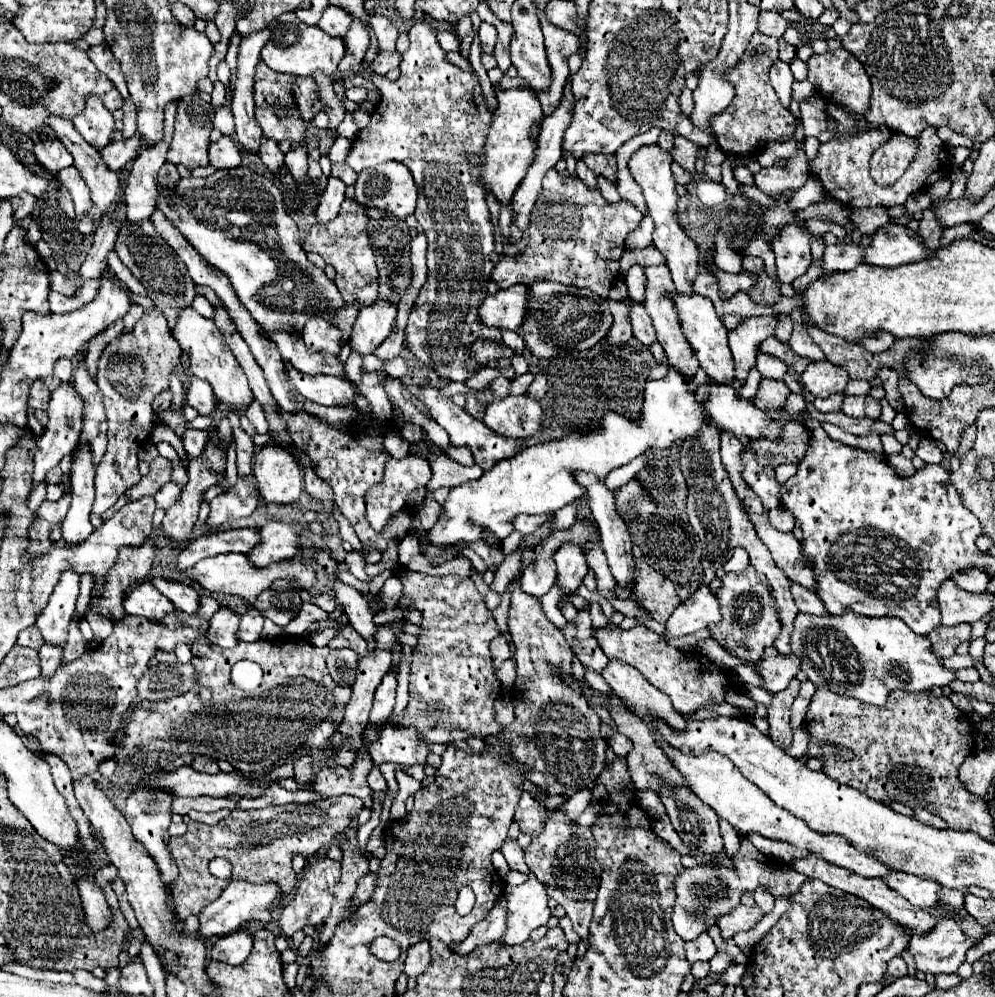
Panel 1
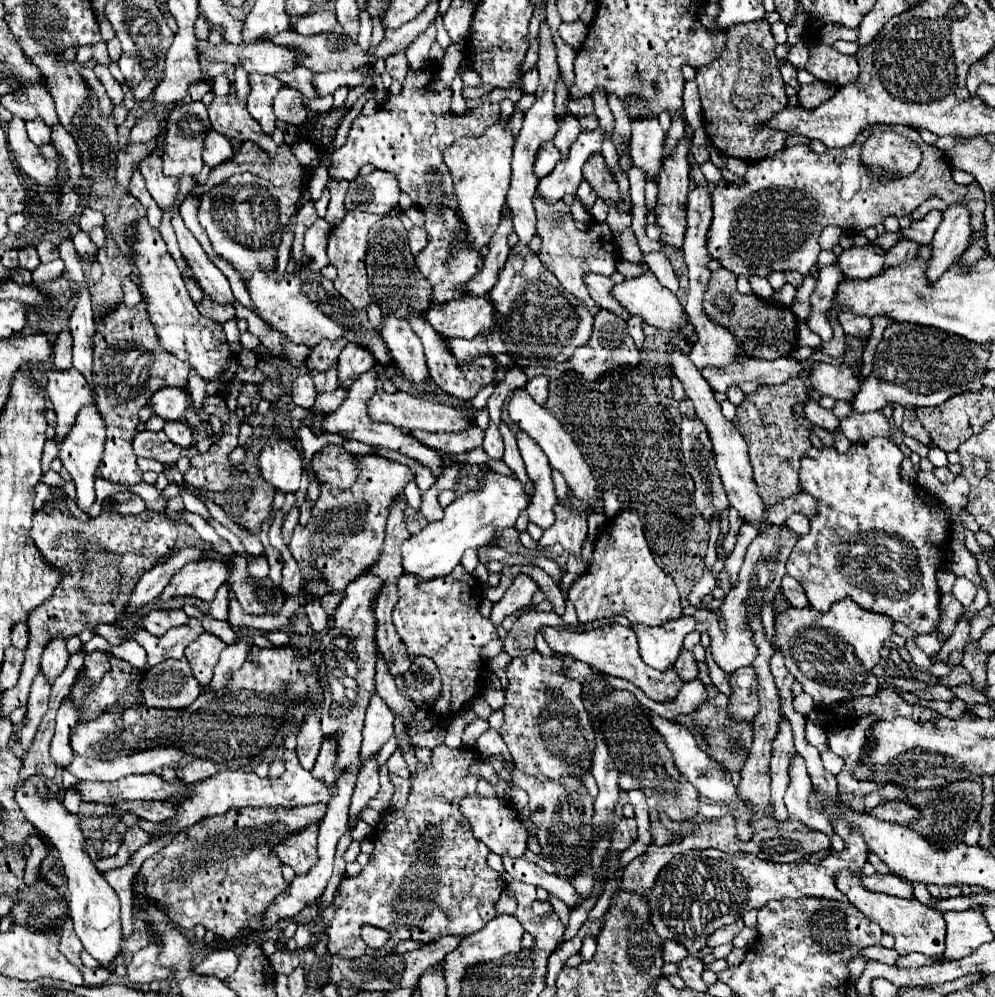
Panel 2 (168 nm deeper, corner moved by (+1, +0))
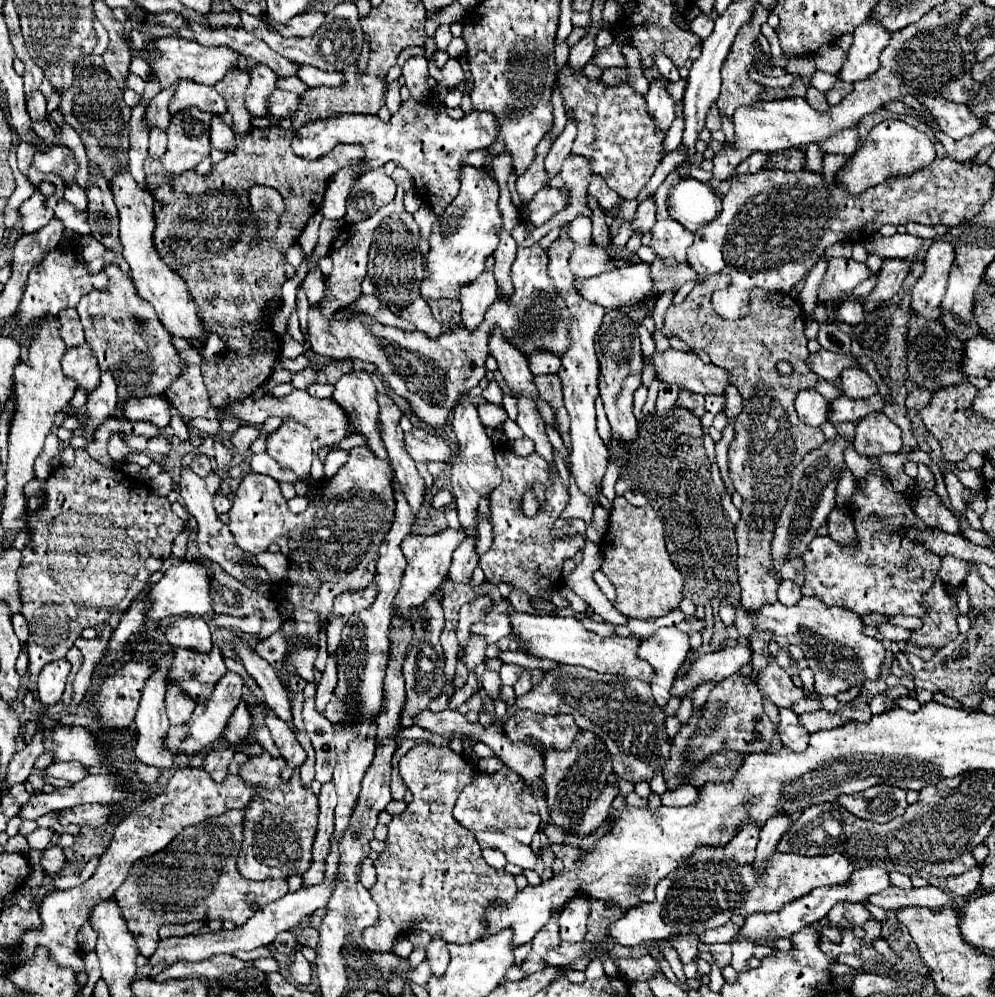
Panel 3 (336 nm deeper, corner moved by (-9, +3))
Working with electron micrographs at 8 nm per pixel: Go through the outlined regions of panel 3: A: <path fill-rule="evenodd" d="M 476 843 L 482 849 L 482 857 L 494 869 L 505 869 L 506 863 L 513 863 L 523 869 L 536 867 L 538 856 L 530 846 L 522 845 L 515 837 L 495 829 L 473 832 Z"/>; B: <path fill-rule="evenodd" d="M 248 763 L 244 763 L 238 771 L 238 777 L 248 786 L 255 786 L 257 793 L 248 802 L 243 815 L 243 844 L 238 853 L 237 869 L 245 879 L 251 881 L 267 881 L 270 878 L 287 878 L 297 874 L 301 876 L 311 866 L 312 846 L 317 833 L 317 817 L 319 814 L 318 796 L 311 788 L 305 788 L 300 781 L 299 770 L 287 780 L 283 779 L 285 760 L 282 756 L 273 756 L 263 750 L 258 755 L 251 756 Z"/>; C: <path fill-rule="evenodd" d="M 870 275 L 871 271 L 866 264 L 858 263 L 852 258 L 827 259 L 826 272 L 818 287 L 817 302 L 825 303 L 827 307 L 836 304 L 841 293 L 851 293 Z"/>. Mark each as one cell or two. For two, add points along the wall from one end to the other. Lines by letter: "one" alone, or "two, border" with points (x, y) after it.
A: two, border (482, 850), (486, 847), (496, 848), (507, 862)
B: one
C: one

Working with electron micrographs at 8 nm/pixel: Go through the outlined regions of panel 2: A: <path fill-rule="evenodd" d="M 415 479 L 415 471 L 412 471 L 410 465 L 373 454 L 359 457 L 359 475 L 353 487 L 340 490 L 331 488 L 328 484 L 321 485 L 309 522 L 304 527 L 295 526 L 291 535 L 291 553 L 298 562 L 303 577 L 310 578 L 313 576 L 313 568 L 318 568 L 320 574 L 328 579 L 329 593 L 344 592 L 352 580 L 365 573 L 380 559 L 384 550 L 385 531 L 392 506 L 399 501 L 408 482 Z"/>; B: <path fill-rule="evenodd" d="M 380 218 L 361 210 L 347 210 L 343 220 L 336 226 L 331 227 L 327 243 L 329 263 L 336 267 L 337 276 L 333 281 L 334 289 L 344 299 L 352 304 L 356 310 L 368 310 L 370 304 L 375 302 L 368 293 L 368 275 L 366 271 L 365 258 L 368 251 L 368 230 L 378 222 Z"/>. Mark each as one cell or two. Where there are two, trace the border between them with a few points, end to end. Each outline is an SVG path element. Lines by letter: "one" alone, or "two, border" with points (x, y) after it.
A: one
B: one

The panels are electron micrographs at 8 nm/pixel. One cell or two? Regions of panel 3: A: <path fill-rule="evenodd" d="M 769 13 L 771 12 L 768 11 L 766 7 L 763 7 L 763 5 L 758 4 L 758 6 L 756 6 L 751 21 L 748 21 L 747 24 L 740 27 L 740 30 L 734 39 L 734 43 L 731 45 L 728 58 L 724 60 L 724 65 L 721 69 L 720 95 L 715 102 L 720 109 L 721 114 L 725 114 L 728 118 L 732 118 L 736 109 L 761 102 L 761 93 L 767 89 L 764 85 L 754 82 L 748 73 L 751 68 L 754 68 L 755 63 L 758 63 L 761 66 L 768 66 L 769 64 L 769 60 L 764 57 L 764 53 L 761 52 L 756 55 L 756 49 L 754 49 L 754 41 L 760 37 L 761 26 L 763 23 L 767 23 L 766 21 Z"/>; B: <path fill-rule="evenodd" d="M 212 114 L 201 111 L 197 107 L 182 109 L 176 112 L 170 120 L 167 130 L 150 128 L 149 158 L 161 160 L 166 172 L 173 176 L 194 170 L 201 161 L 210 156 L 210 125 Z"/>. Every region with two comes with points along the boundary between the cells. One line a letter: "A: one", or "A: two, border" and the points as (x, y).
A: one
B: two, border (167, 130), (166, 150), (161, 155), (161, 159)

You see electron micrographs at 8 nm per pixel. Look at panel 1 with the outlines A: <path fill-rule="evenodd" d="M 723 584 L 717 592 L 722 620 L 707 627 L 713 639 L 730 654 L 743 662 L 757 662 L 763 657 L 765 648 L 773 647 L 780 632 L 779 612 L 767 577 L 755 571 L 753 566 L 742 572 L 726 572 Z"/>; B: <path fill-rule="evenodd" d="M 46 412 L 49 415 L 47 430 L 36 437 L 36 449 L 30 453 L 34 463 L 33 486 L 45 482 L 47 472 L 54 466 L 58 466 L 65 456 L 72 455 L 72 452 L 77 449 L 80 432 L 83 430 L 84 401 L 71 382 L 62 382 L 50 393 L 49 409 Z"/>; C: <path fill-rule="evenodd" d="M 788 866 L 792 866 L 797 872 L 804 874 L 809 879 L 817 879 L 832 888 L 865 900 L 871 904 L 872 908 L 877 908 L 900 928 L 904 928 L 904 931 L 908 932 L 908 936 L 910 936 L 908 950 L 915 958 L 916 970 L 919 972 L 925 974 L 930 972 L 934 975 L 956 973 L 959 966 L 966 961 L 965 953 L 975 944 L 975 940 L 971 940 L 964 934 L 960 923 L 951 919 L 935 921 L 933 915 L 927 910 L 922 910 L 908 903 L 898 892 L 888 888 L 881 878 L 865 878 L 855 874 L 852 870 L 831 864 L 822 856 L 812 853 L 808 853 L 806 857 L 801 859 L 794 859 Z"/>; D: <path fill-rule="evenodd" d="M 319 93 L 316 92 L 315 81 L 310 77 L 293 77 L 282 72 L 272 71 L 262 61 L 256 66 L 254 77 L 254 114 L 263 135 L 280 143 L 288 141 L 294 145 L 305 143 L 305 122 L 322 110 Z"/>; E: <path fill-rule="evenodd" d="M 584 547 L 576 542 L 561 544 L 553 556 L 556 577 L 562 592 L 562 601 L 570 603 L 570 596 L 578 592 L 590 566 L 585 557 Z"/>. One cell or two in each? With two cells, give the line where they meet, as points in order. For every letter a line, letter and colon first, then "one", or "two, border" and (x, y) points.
A: one
B: one
C: two, border (937, 921), (927, 933), (910, 937)
D: two, border (295, 77), (291, 84), (291, 92), (294, 104), (298, 109), (298, 114), (304, 122)
E: one

